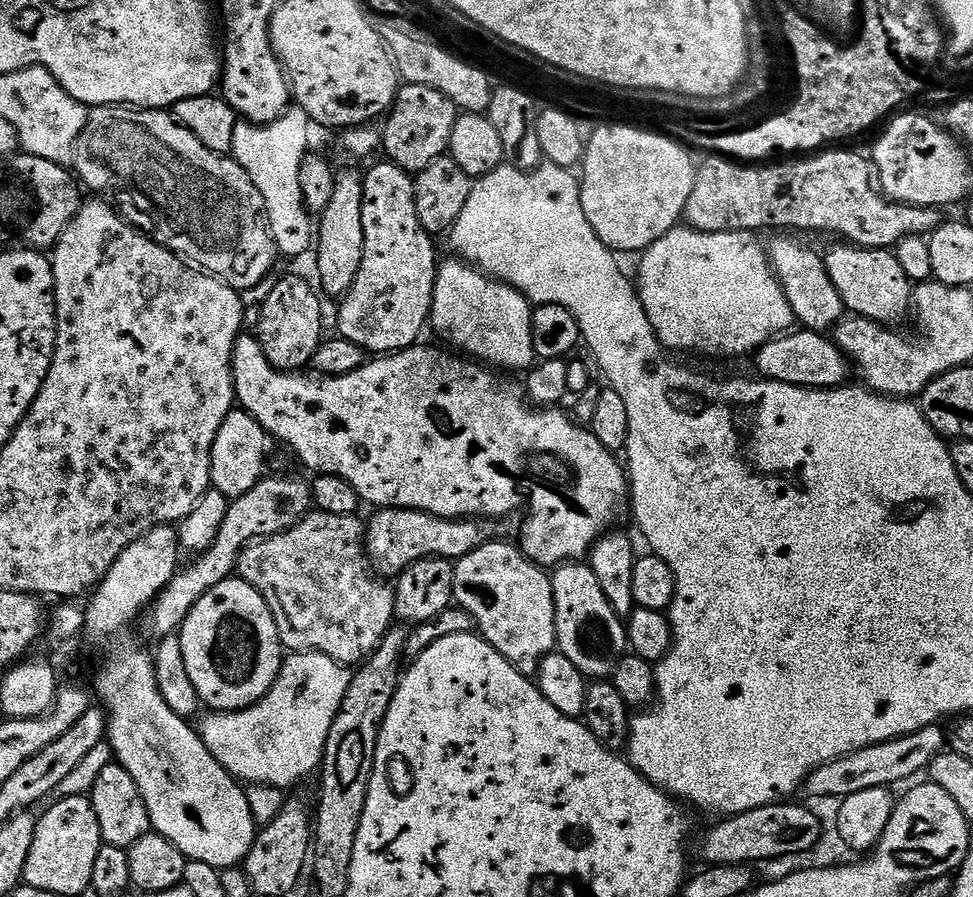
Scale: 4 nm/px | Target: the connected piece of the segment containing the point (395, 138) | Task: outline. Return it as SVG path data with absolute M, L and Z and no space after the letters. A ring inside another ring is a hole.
M404 84L396 96L396 102L387 113L384 128L382 127L382 148L388 151L387 159L407 172L421 172L434 158L448 152L450 134L454 134L454 122L458 109L446 94L430 86Z

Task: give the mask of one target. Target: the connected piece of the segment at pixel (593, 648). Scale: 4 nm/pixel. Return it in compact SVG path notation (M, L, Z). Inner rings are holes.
M591 563L561 564L551 573L554 610L556 611L556 647L589 681L612 678L629 651L625 621L606 602L602 585L594 575Z

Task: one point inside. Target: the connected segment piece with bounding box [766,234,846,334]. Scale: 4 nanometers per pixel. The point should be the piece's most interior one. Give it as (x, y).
(815, 301)

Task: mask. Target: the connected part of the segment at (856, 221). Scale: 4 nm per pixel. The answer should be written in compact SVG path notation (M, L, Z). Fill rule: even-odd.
M820 150L815 154L805 155L803 158L784 158L781 164L772 164L776 162L764 162L757 166L752 162L737 162L732 158L725 158L720 154L709 155L709 160L702 163L696 170L696 181L694 182L694 190L690 194L690 198L684 207L683 219L686 221L687 227L692 228L696 232L751 232L759 233L759 228L776 228L772 230L795 230L800 232L833 232L834 235L840 236L847 243L857 248L882 248L885 250L895 249L902 238L907 236L923 236L936 231L942 223L941 213L934 208L915 208L909 204L897 204L888 199L879 187L874 183L874 168L870 163L867 155L859 156L856 152L832 152L836 150Z

